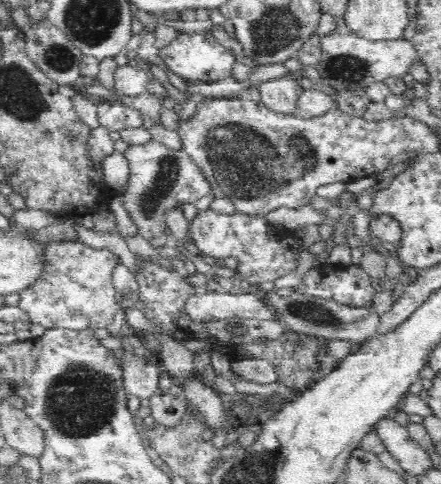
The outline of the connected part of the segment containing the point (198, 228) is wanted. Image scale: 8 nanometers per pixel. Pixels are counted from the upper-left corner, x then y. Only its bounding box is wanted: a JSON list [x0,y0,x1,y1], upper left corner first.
[188,208,300,288]

